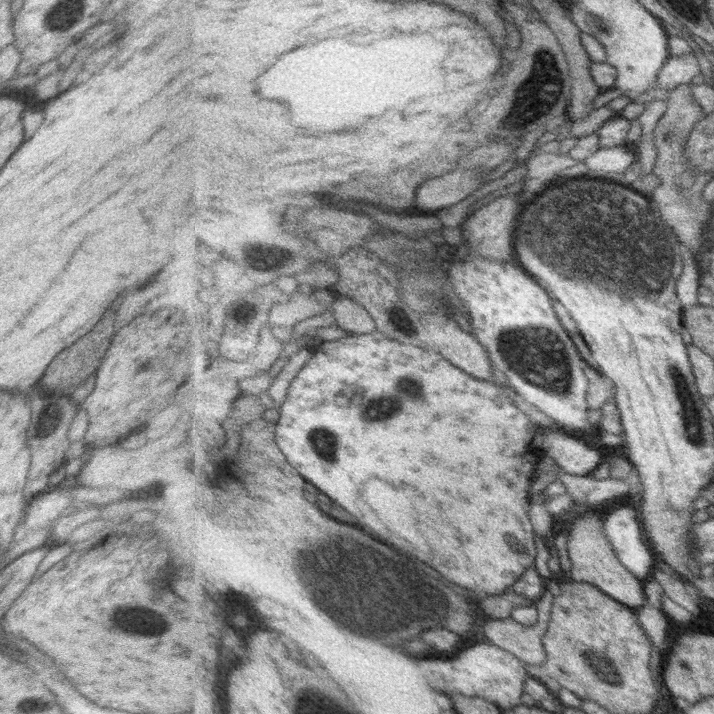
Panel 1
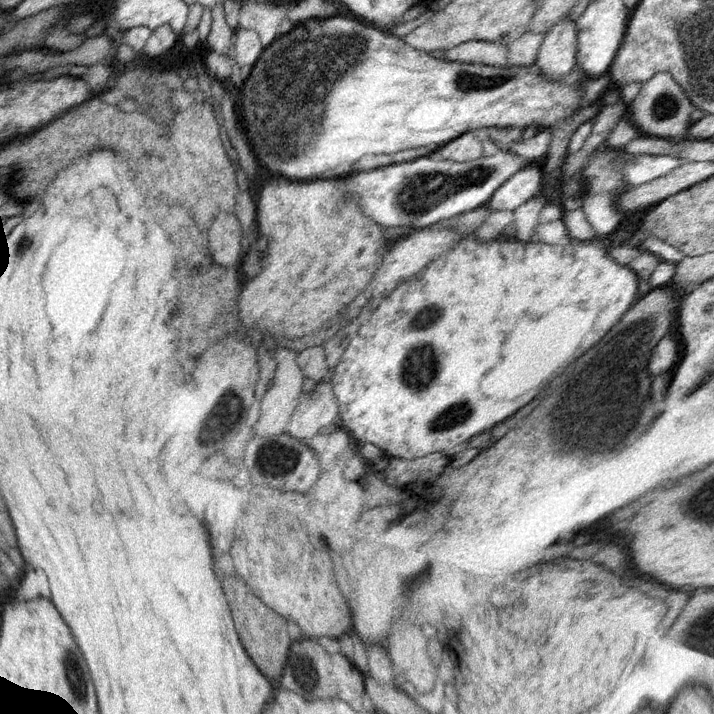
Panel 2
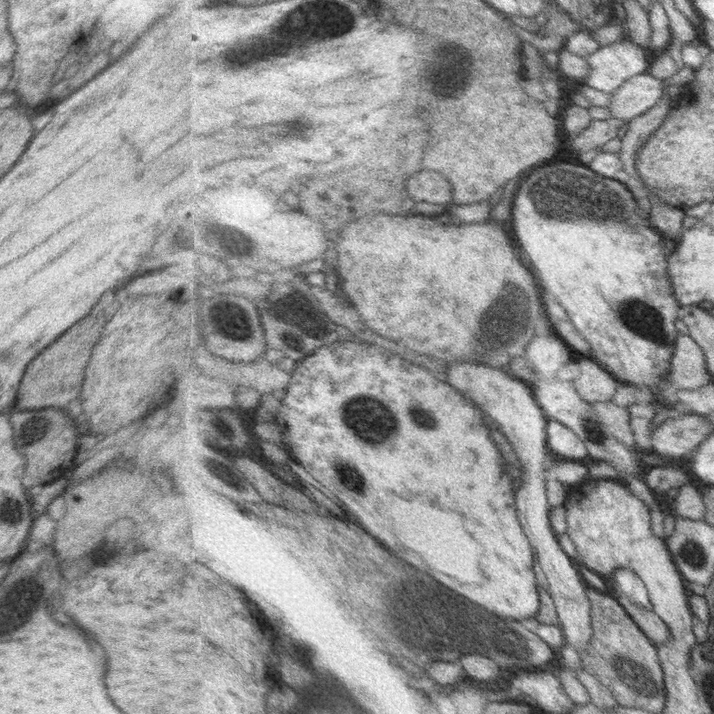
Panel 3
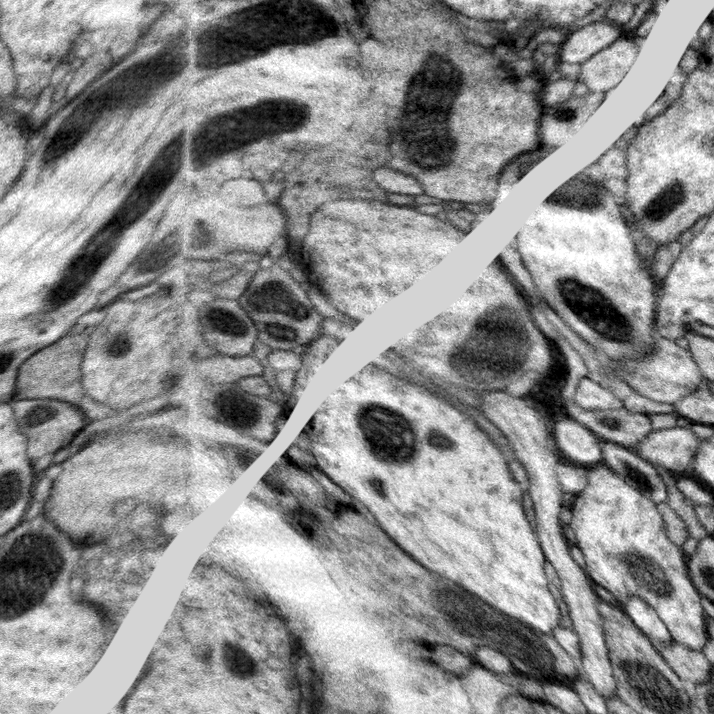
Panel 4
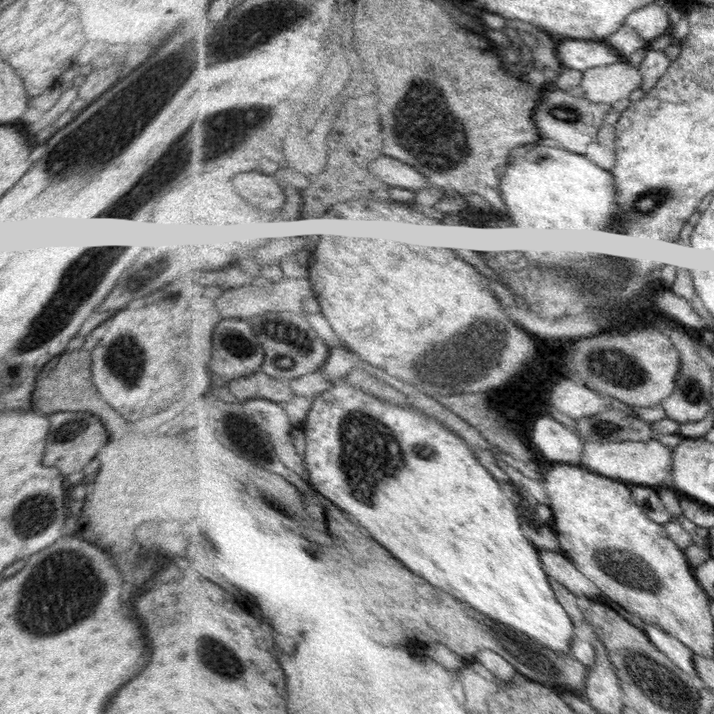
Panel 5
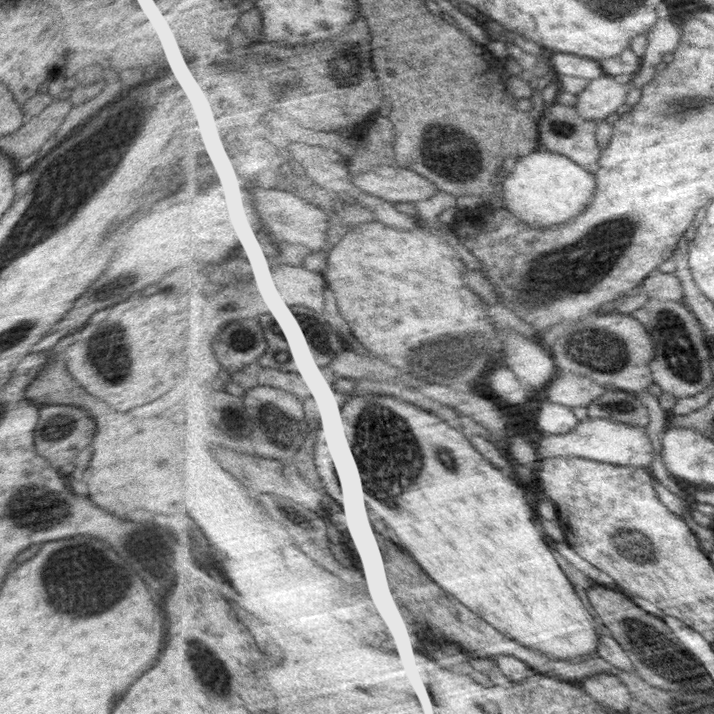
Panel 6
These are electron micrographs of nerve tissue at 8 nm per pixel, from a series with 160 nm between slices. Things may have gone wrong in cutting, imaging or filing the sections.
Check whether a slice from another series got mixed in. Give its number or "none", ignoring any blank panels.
none

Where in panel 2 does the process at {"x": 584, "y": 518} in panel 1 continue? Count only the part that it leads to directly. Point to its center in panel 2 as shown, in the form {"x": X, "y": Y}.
{"x": 636, "y": 196}

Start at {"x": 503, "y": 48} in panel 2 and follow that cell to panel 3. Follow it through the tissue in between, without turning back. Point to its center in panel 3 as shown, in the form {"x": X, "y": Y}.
{"x": 690, "y": 371}

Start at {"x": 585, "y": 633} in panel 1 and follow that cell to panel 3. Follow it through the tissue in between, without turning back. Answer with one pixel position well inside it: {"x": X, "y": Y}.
{"x": 627, "y": 662}

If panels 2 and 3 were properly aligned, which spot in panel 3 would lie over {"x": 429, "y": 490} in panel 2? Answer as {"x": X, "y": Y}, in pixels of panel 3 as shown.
{"x": 253, "y": 466}

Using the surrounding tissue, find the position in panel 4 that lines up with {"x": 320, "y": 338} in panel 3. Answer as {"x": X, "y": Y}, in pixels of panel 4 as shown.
{"x": 308, "y": 322}

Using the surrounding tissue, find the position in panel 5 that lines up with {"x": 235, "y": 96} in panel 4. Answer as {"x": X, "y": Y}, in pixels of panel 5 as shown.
{"x": 244, "y": 91}

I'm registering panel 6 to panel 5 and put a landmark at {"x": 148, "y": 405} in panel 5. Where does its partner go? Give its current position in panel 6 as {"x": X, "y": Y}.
{"x": 135, "y": 399}

